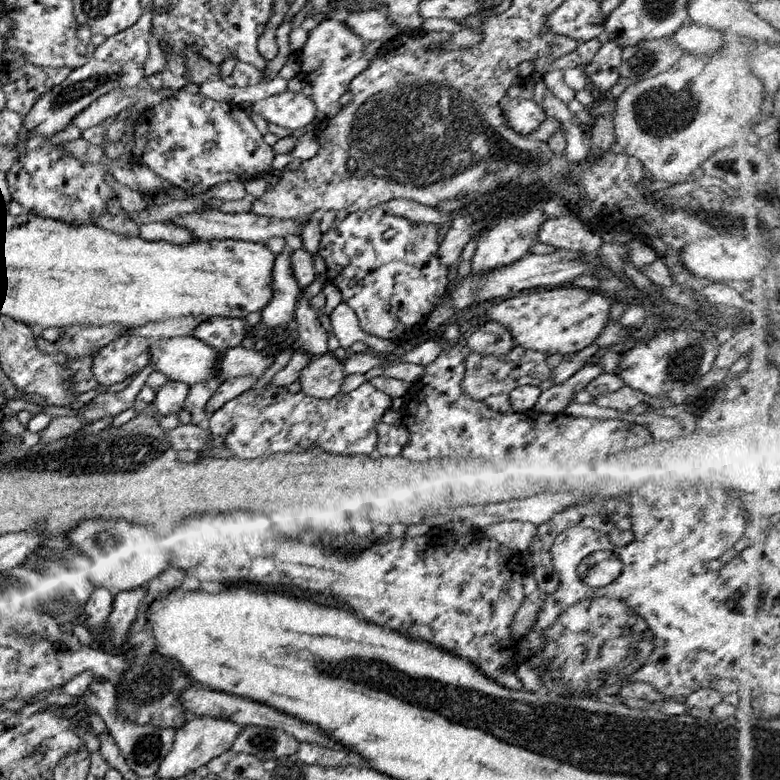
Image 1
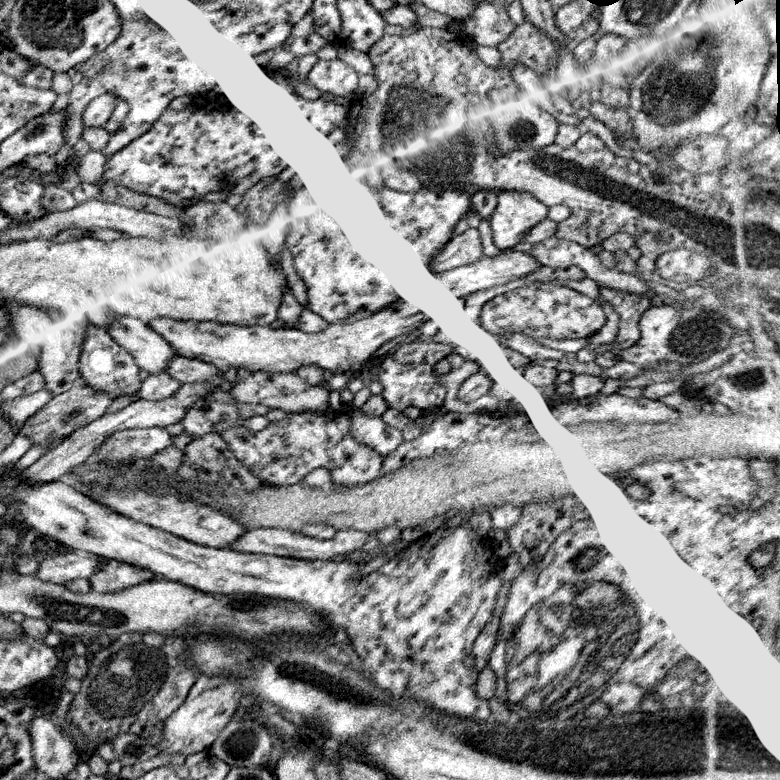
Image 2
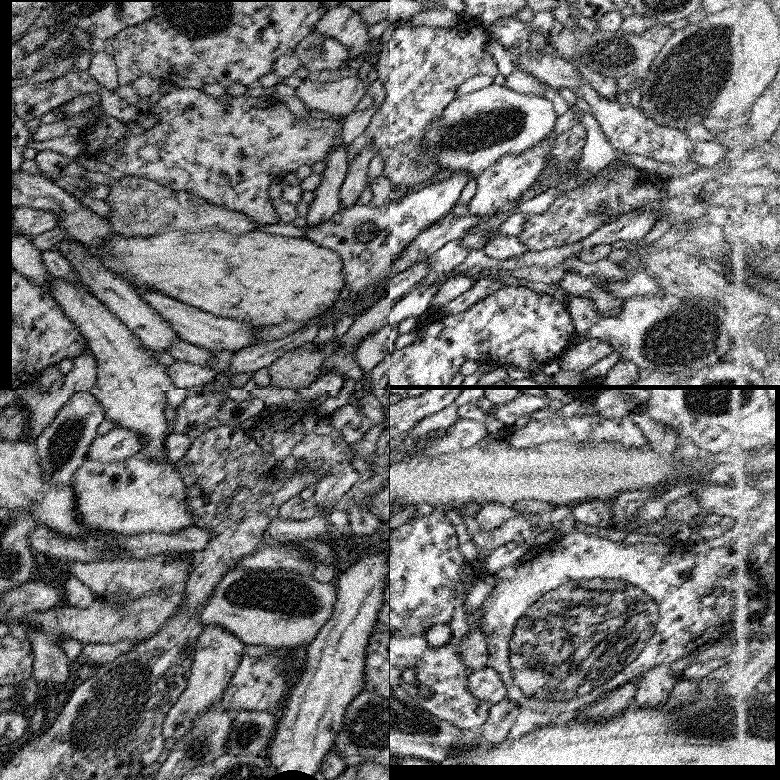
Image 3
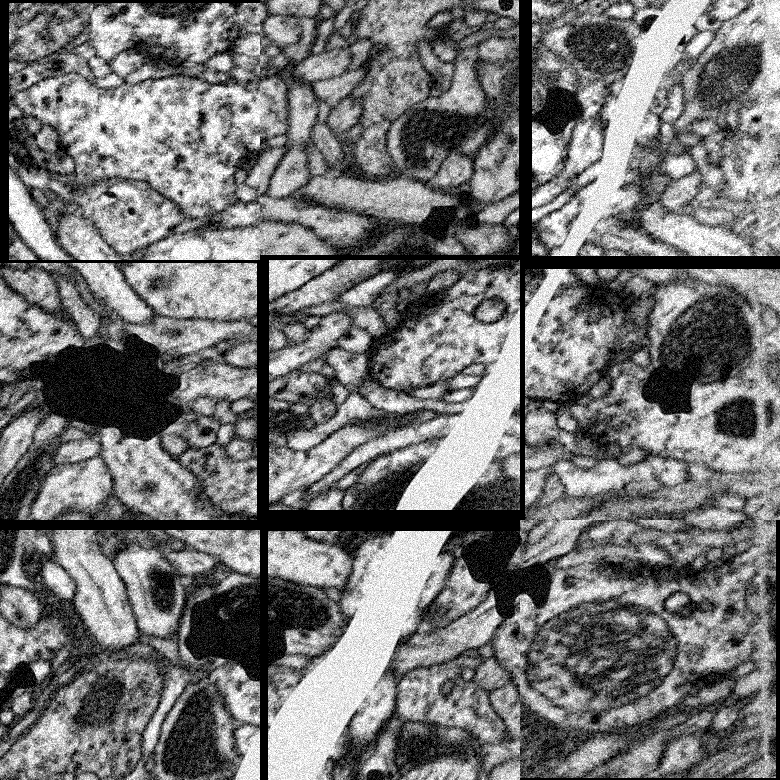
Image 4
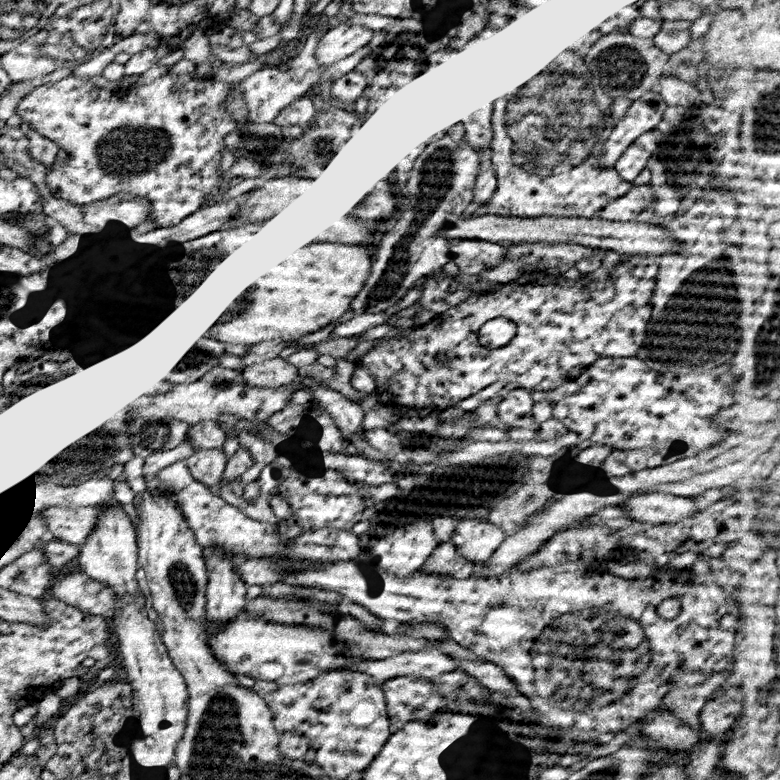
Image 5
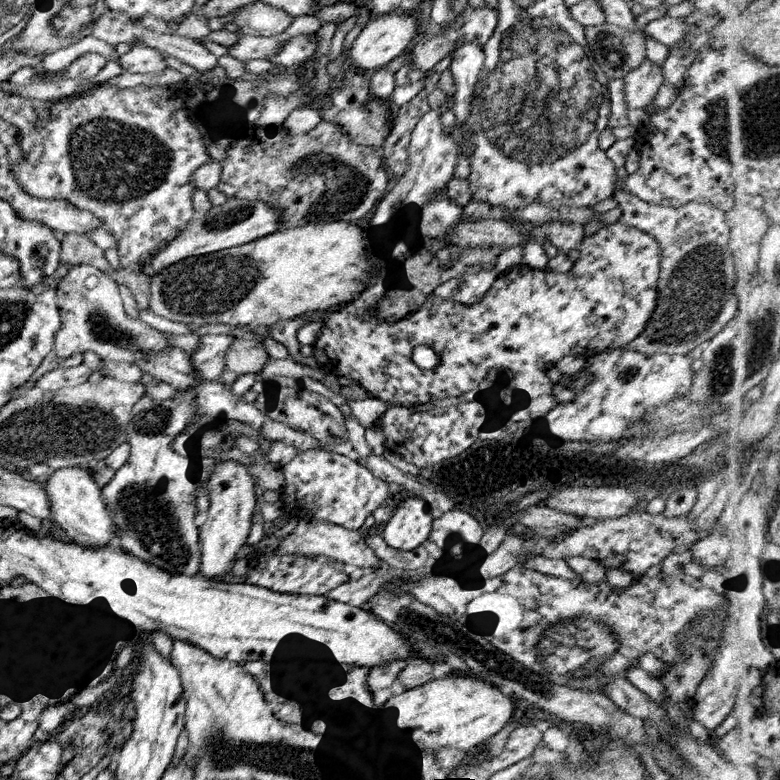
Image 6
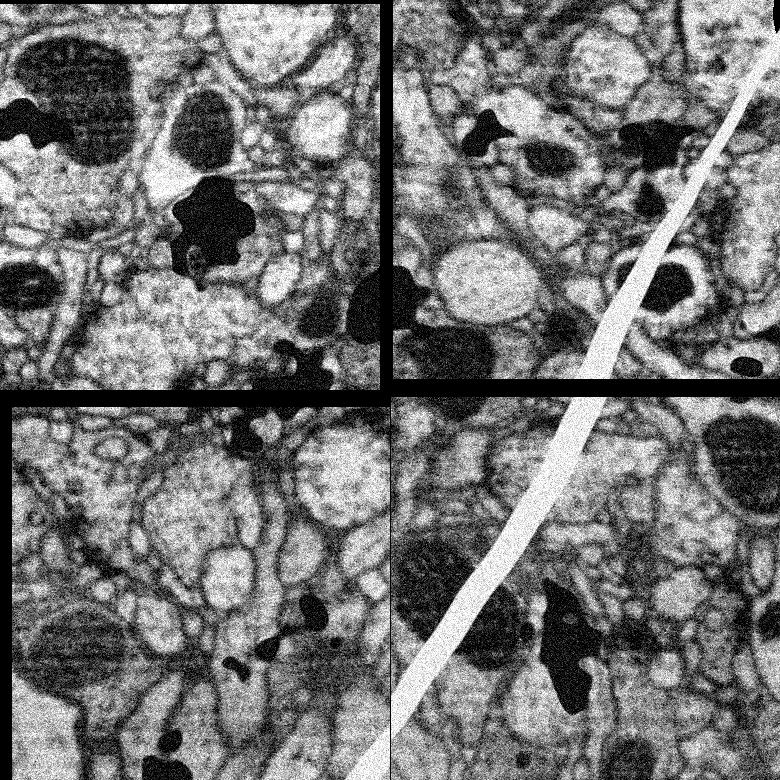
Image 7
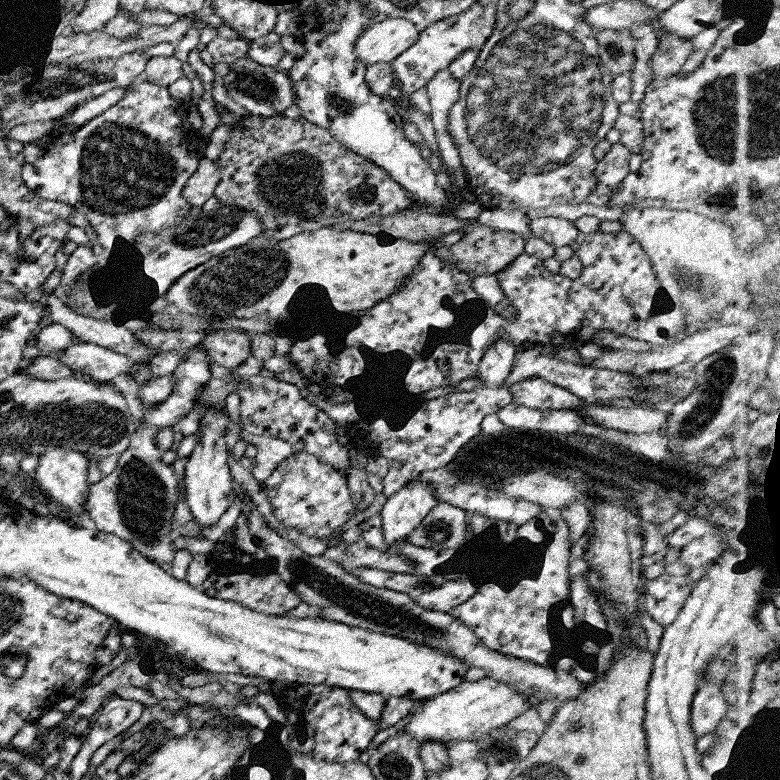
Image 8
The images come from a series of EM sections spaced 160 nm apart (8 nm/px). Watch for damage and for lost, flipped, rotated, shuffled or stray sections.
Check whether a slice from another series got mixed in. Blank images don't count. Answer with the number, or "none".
7

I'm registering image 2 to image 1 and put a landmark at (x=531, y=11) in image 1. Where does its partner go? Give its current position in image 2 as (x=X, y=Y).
(x=523, y=27)

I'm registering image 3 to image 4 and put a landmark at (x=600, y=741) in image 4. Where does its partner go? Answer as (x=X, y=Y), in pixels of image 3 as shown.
(x=580, y=726)

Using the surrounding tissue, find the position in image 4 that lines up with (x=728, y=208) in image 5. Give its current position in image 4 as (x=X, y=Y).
(x=742, y=200)

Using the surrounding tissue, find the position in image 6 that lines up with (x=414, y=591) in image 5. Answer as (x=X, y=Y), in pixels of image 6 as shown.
(x=412, y=577)

